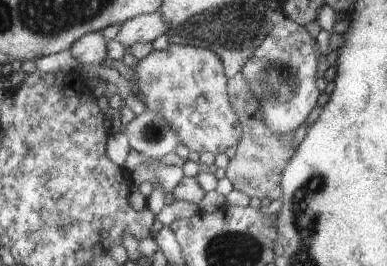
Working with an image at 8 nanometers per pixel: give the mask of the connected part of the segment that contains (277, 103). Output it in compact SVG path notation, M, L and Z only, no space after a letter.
M284 16L245 64L244 72L253 86L253 95L276 134L294 134L300 126L308 122L310 114L320 102L322 92L318 86L318 78L324 72L324 58L322 54L314 52L314 40L304 25Z

